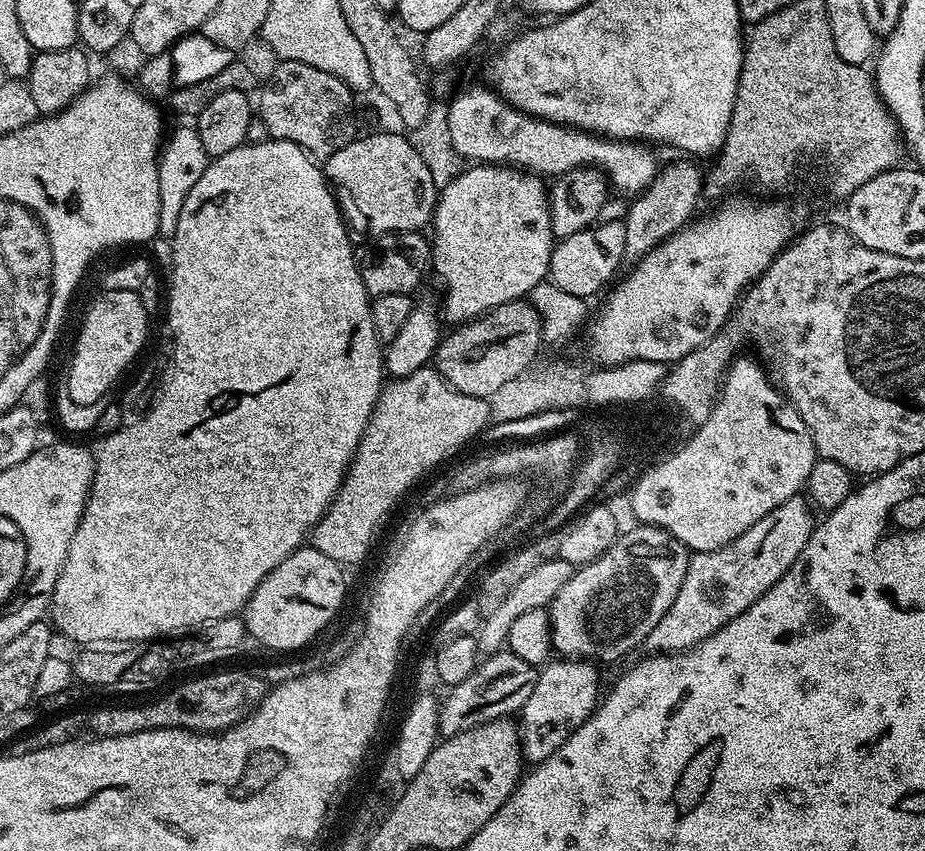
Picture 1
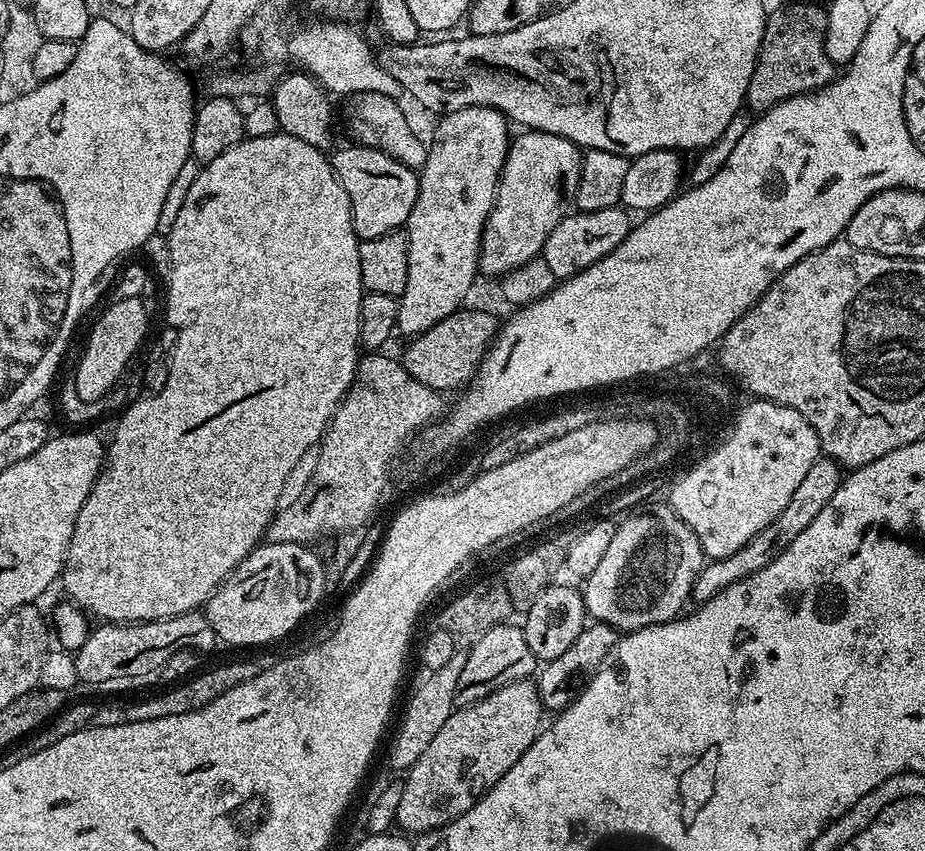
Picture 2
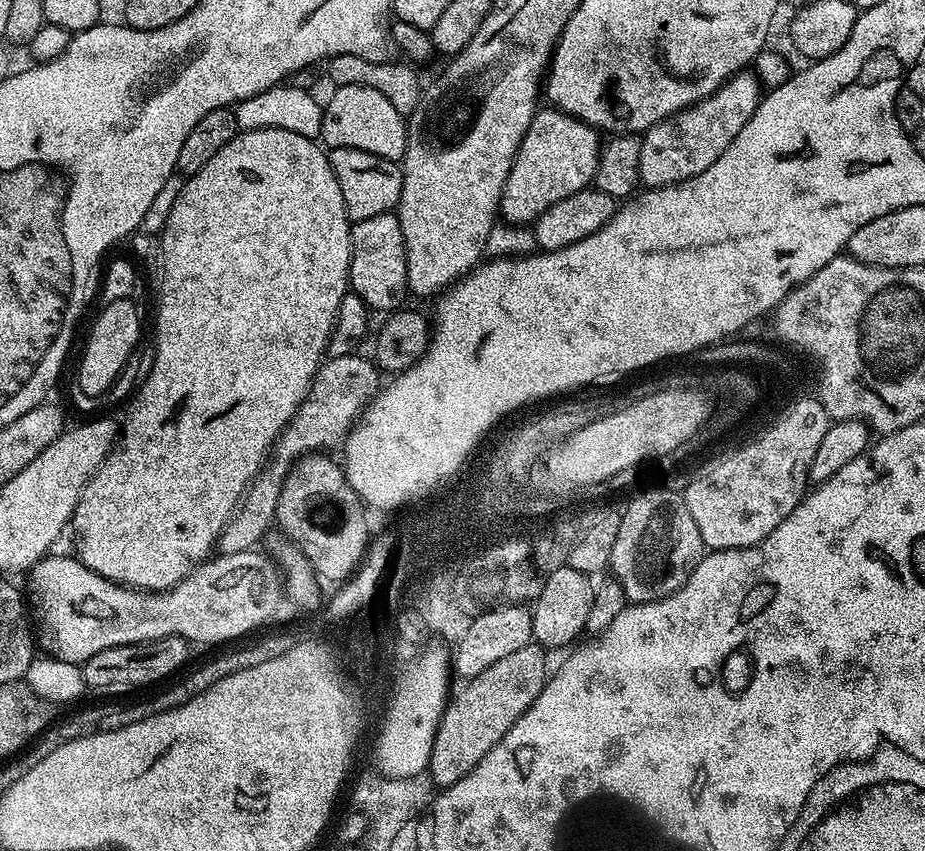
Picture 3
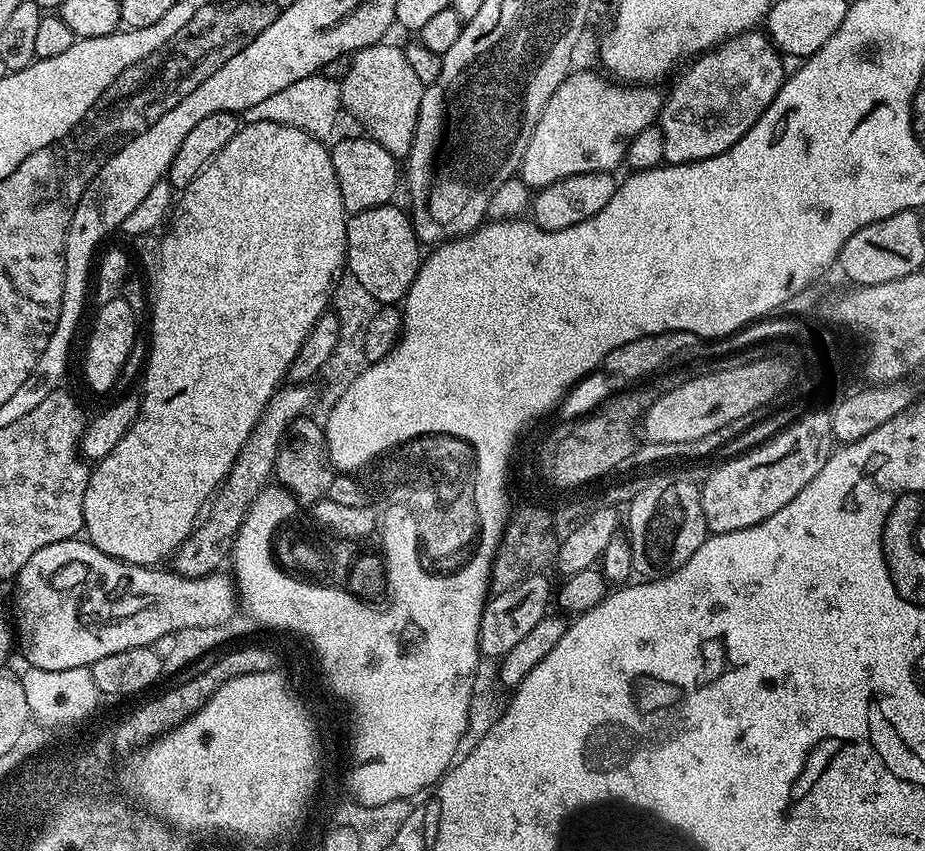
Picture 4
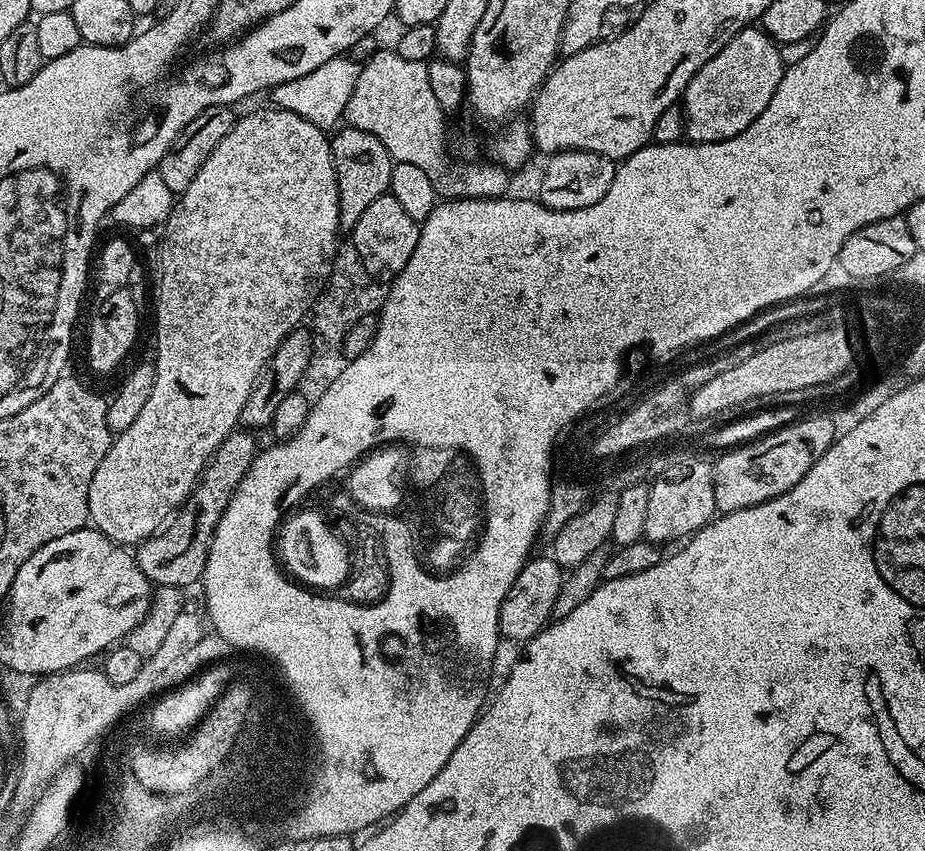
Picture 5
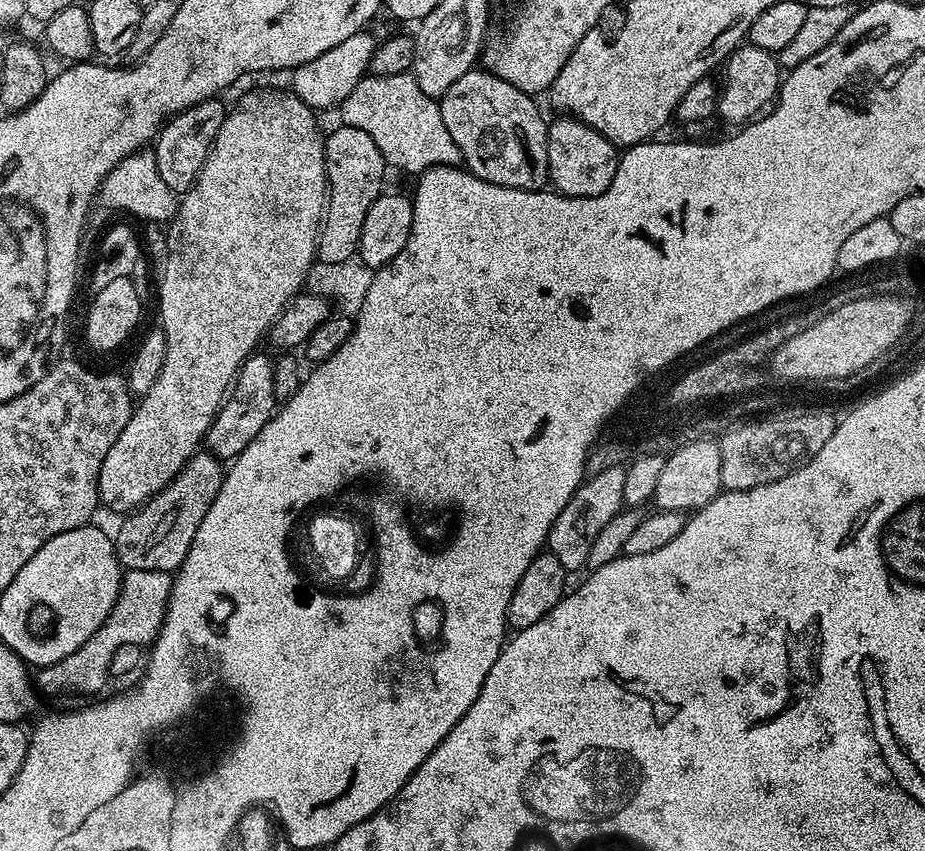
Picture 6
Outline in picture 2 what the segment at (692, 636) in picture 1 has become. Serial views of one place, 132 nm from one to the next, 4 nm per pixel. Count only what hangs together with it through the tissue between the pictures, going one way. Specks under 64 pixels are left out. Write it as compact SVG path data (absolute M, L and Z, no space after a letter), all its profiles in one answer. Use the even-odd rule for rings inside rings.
M831 458L816 460L814 466L810 466L808 473L803 476L798 490L794 490L794 495L790 498L790 503L786 505L786 510L782 510L782 514L778 514L778 518L774 518L774 522L766 526L762 534L746 542L742 550L721 560L705 563L692 587L691 599L696 602L713 600L726 586L762 570L762 566L778 558L778 554L782 554L782 550L786 550L786 546L790 546L790 542L794 542L794 538L798 538L798 534L802 534L802 530L806 530L806 526L810 526L810 522L818 518L820 511L826 507L826 502L834 498L834 490L838 490L841 479L842 469L835 460Z

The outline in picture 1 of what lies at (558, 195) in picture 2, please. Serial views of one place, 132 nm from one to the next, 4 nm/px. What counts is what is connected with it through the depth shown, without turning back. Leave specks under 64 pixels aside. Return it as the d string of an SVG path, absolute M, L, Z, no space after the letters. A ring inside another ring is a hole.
M476 164L475 166L465 167L460 175L454 177L446 187L439 189L436 198L436 210L432 213L432 219L430 221L430 228L436 231L433 236L430 236L430 264L434 272L436 268L441 282L445 284L442 316L447 323L449 320L449 325L459 326L466 324L469 320L477 320L478 317L486 315L490 310L494 310L506 302L525 299L529 293L532 293L534 286L538 286L539 283L546 280L554 247L554 237L552 227L550 226L549 195L549 185L541 177L502 164Z

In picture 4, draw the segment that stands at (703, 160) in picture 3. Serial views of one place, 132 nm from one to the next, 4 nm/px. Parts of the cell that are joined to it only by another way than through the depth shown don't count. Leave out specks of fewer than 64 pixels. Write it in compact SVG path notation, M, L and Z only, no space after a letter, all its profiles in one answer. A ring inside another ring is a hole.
M753 30L732 37L711 52L703 53L688 66L690 68L681 76L669 96L667 93L658 118L665 143L663 150L665 163L689 164L724 153L734 142L738 142L742 134L769 108L770 102L784 84L786 75L781 53L765 33L759 32L761 31Z

